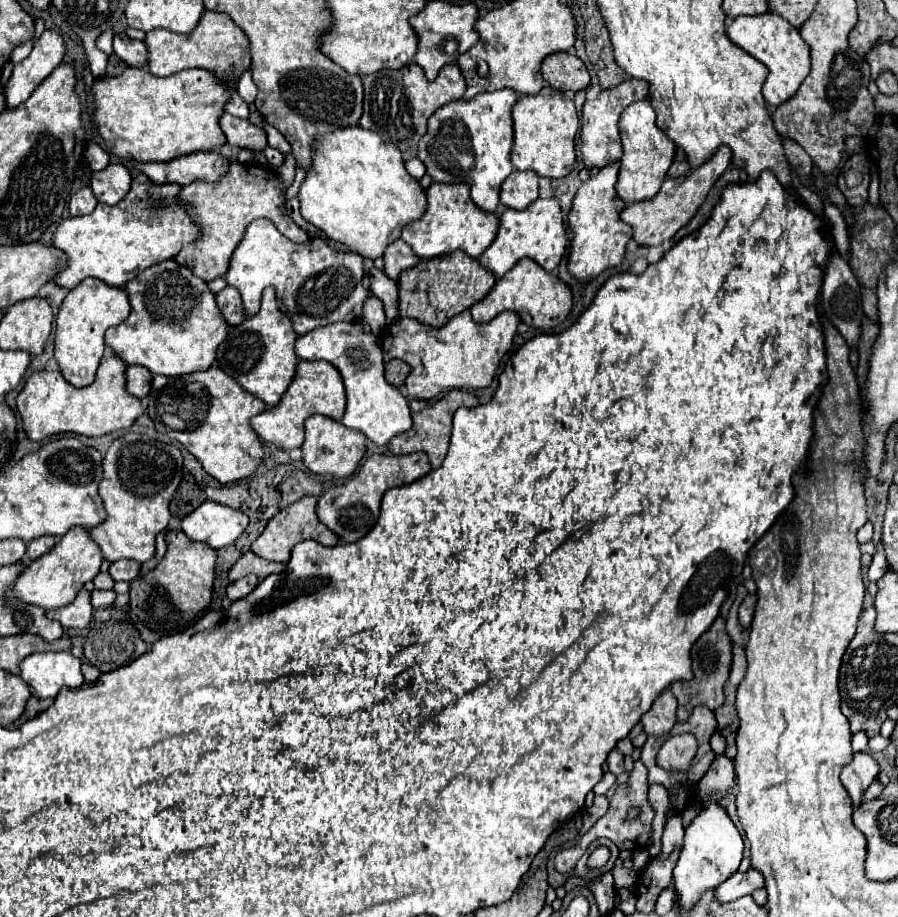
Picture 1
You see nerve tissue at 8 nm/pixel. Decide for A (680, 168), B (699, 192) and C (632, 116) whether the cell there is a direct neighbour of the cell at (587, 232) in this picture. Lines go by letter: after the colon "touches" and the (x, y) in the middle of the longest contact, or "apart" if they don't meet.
A: apart
B: touches (626, 222)
C: touches (615, 185)

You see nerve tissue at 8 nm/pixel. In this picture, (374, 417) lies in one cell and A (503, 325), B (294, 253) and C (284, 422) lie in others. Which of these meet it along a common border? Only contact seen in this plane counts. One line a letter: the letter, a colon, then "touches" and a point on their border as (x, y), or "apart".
A: touches (381, 348)
B: touches (328, 324)
C: touches (339, 374)

